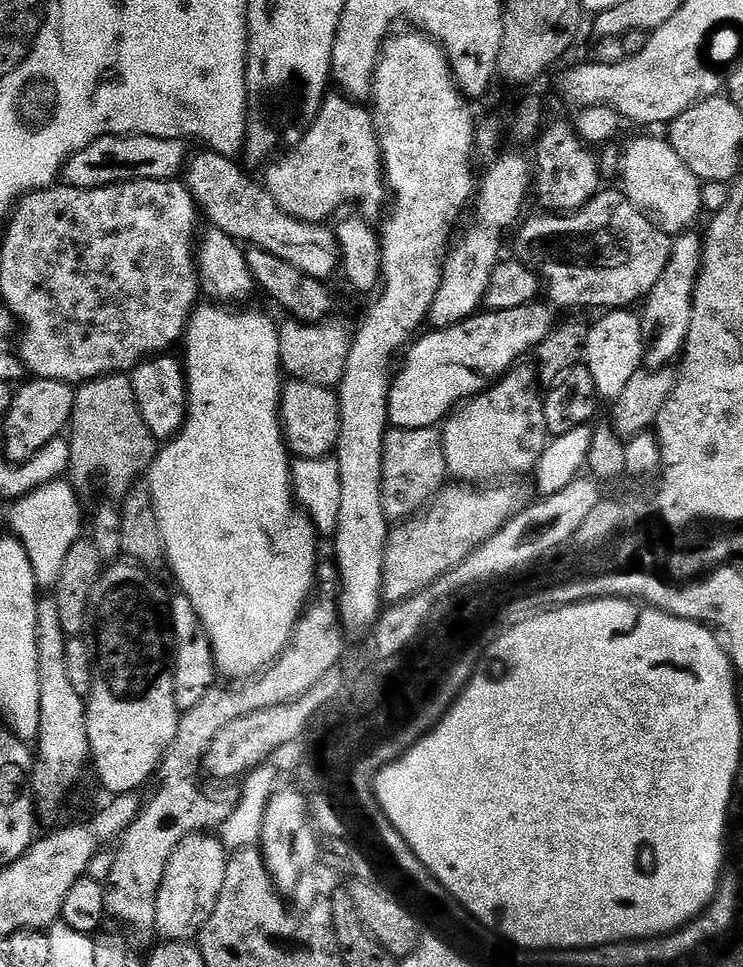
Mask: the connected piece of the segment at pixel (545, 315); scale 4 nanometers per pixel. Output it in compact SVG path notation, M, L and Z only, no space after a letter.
M533 302L518 310L484 310L453 328L425 331L407 349L408 357L395 373L388 395L389 425L402 430L443 425L457 408L507 376L508 371L527 357L524 355L528 351L529 355L539 348L553 330L552 315L553 309L547 303Z

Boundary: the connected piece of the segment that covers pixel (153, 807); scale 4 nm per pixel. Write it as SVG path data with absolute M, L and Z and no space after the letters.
M321 563L318 568L318 595L305 607L304 615L297 622L296 631L284 649L283 656L247 682L228 686L232 688L213 686L206 698L194 706L194 710L181 715L178 734L158 769L156 793L143 801L143 808L136 821L125 830L115 845L114 866L104 889L108 916L116 919L121 924L117 925L137 945L151 945L157 939L158 890L174 850L178 850L178 846L190 834L204 834L219 829L236 809L233 801L200 792L200 780L196 775L201 775L209 746L219 732L236 719L298 699L322 678L322 674L341 663L346 629L340 622L337 600L338 573L331 563Z

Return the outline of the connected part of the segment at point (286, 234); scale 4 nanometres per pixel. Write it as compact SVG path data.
M203 150L191 157L186 165L186 183L196 200L196 207L211 227L230 234L230 238L245 245L274 254L282 262L294 266L302 274L328 282L340 268L340 248L331 227L307 224L286 214L270 198L268 189L259 179L251 180L249 173L231 156Z

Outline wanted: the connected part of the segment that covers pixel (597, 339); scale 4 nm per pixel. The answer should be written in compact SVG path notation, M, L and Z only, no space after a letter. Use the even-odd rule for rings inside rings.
M613 309L601 316L604 317L589 327L582 362L590 370L597 397L601 401L614 402L634 374L643 369L644 339L637 313L627 309Z

